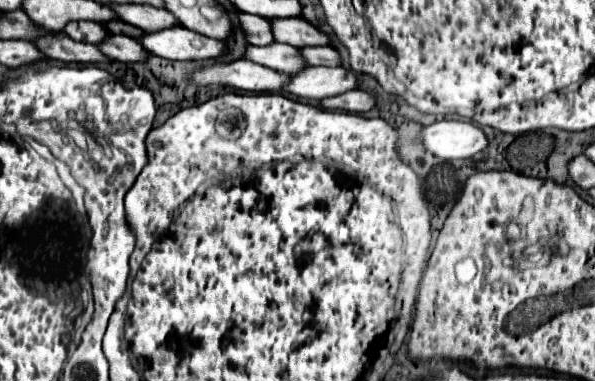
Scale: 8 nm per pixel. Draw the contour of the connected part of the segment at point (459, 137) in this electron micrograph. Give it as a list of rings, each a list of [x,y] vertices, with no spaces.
[[[441,120],[429,124],[423,128],[421,138],[431,154],[445,160],[471,158],[489,144],[485,132],[477,124],[463,120]]]

